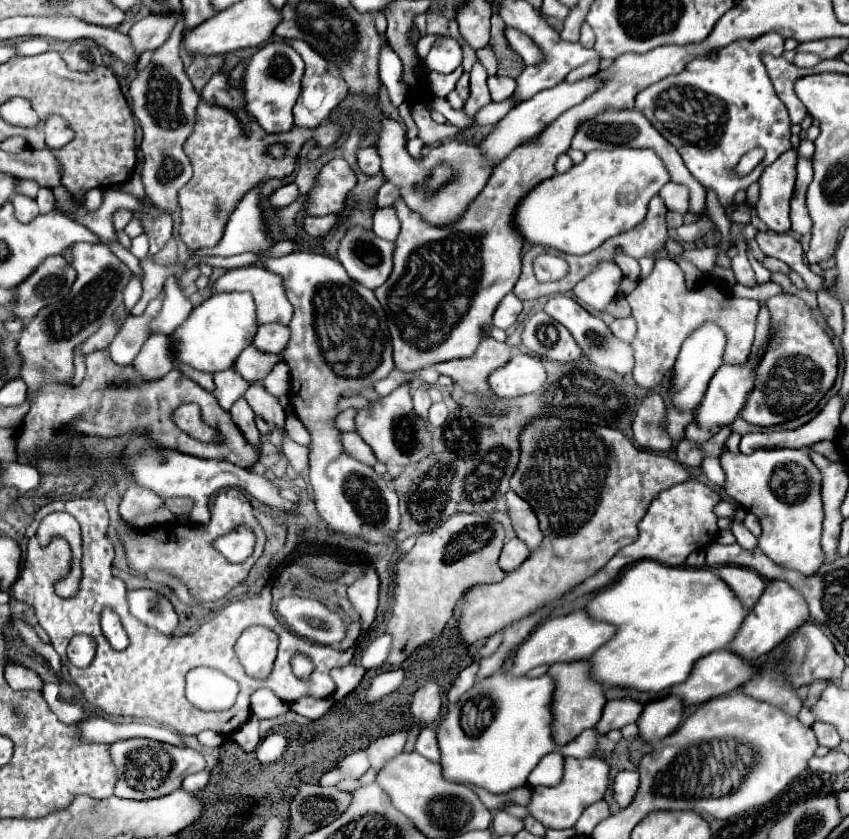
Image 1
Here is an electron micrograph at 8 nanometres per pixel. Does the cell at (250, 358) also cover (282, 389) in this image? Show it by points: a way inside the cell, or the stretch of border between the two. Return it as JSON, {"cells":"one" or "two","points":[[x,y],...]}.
{"cells":"two","points":[[262,382],[270,374],[270,371],[272,371],[272,369],[278,363],[280,363],[281,360],[283,360]]}

